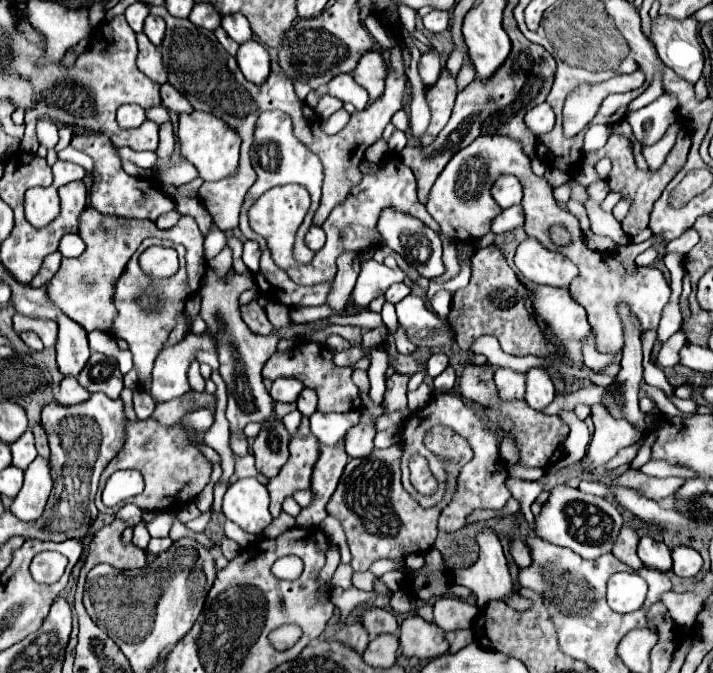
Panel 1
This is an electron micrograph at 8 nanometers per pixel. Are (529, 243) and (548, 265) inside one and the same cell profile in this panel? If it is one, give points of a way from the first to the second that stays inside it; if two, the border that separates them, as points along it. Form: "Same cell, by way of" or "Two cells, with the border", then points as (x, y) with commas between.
Same cell, by way of (535, 257)

